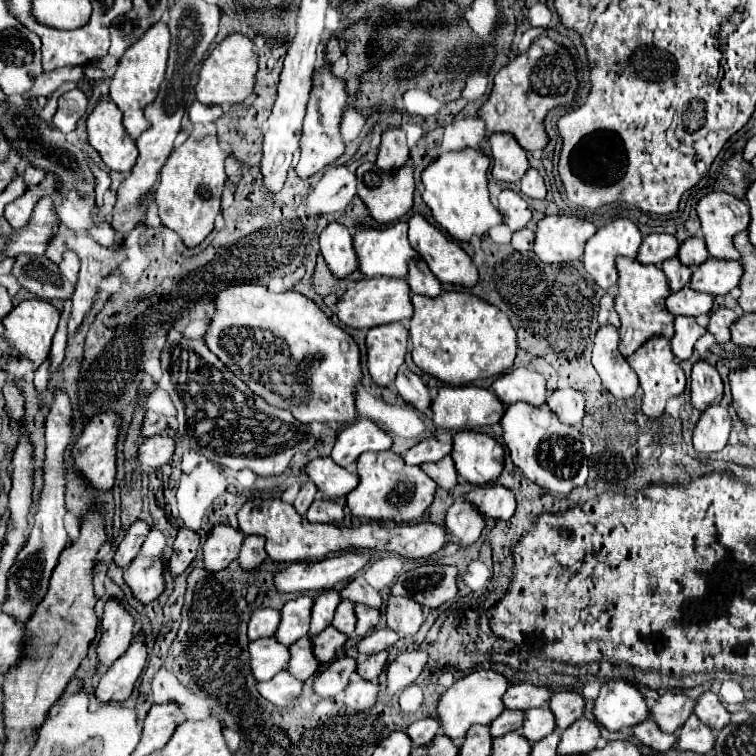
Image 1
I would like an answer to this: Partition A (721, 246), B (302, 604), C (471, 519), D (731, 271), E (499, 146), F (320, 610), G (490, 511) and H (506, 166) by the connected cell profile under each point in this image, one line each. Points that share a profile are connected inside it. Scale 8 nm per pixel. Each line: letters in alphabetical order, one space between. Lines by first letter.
A
B
C
D
E H
F
G

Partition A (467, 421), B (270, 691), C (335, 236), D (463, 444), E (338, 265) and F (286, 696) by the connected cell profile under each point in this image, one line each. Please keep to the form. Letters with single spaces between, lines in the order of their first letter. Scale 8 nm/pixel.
A
B F
C E
D

